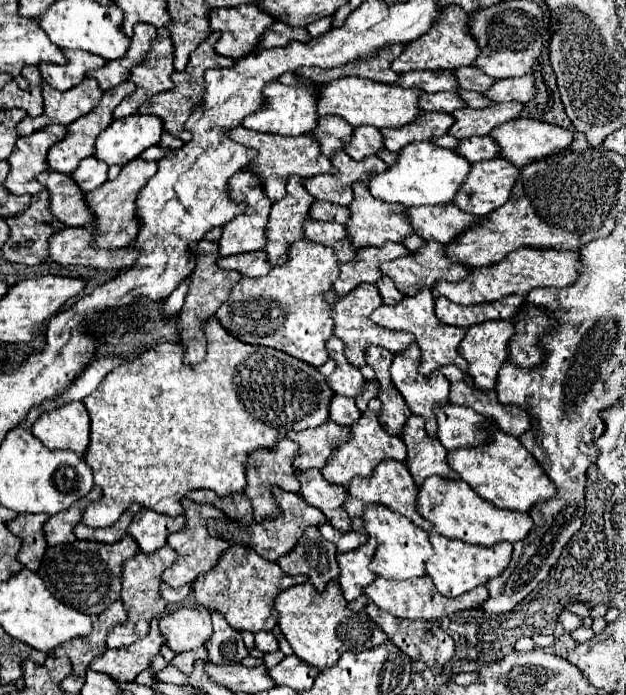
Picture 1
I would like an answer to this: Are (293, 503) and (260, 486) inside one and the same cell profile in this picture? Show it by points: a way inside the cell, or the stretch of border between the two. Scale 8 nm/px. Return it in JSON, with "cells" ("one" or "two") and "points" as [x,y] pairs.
{"cells":"two","points":[[254,520],[262,522],[264,519],[279,514],[276,500],[271,492],[272,487],[276,486],[287,492],[298,492]]}

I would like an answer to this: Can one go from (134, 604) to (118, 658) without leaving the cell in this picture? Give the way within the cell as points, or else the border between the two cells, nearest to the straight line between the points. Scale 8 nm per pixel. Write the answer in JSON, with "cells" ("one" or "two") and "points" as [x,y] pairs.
{"cells":"two","points":[[107,648],[122,648],[131,645],[132,643],[139,641],[140,639],[143,639],[150,632],[151,620],[153,618],[159,618]]}

